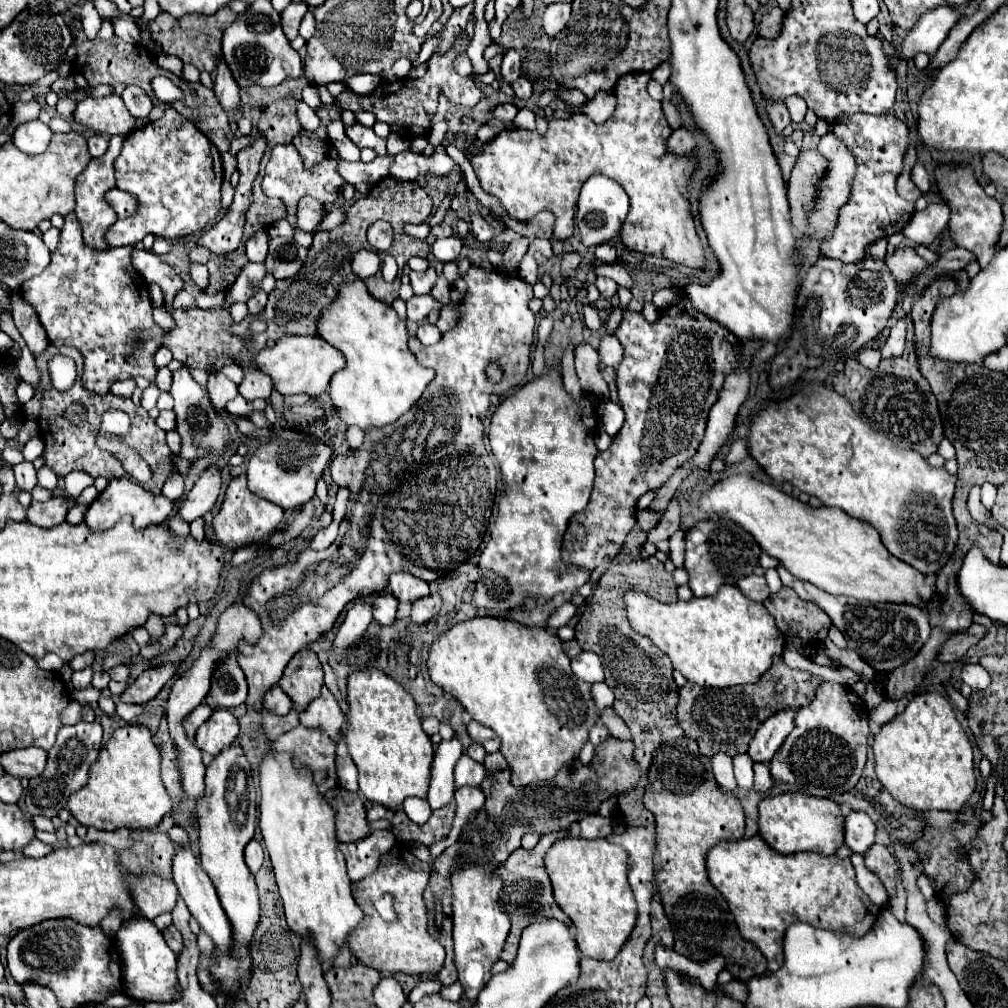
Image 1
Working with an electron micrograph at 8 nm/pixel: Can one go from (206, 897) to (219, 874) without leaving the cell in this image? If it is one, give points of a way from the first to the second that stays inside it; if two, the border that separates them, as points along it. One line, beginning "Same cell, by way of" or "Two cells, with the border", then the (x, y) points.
Two cells, with the border (199, 860), (204, 872), (208, 874), (210, 880), (214, 883), (222, 908), (224, 908), (230, 924), (232, 924), (234, 933), (233, 945)

